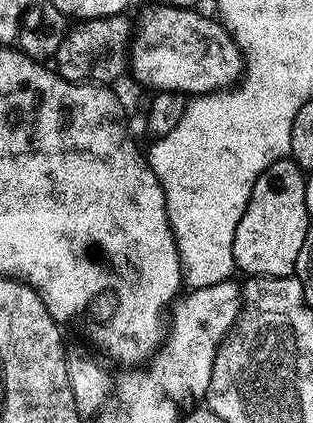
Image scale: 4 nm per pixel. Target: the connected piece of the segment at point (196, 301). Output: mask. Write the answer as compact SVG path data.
M235 279L191 289L174 302L169 313L169 328L166 330L165 340L159 346L163 350L159 365L163 365L163 369L171 369L171 377L191 377L191 397L206 398L209 379L213 375L213 359L220 343L233 327L242 306L241 285L238 280L235 282Z

